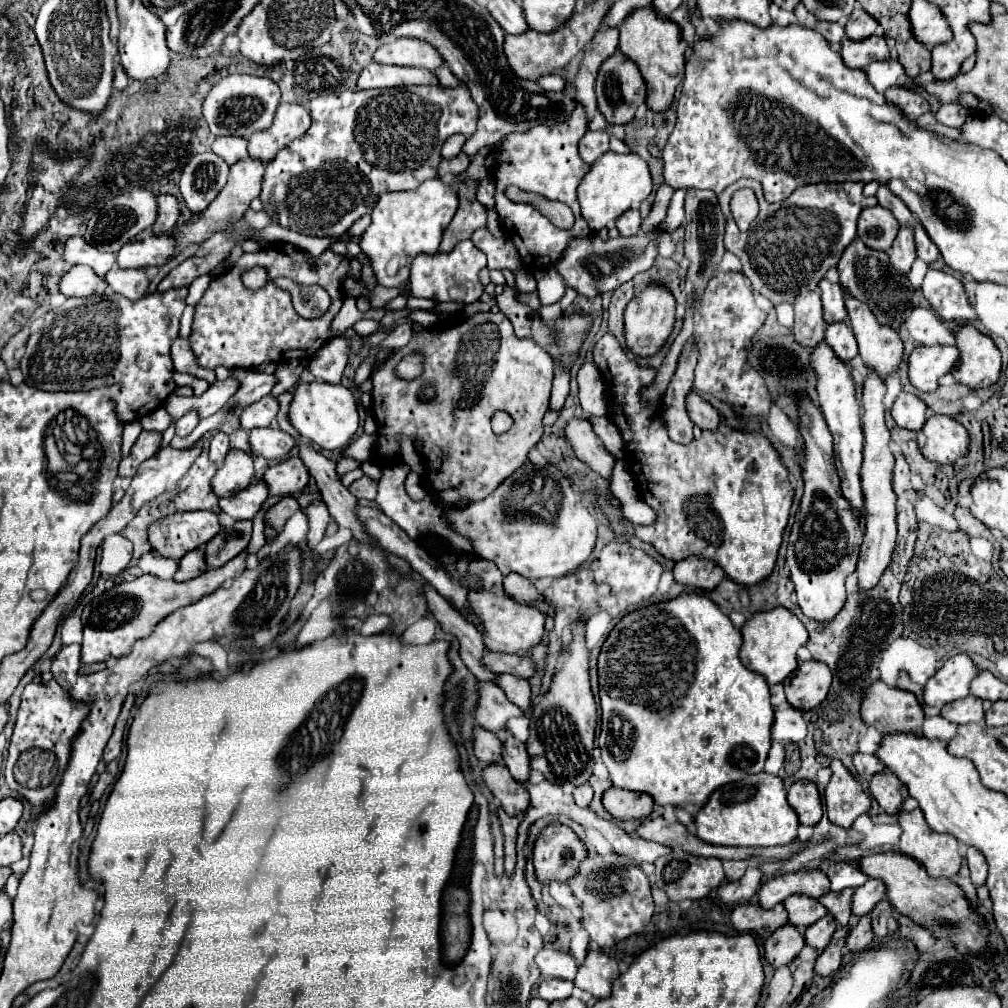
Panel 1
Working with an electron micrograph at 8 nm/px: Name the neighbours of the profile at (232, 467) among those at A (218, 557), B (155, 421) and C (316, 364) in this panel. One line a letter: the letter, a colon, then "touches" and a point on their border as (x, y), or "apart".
A: apart
B: apart
C: apart

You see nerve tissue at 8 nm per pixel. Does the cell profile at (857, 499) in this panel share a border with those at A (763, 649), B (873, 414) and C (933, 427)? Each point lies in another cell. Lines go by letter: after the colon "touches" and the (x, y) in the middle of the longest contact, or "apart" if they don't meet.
A: apart
B: touches (861, 467)
C: apart

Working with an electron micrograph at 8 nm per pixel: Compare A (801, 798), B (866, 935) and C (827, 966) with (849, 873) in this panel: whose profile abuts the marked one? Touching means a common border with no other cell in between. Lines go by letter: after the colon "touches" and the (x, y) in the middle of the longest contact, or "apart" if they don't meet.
A: apart
B: apart
C: apart

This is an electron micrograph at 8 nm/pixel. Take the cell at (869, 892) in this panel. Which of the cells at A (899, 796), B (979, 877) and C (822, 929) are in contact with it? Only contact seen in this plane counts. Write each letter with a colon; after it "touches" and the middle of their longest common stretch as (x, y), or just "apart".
A: apart
B: apart
C: apart

